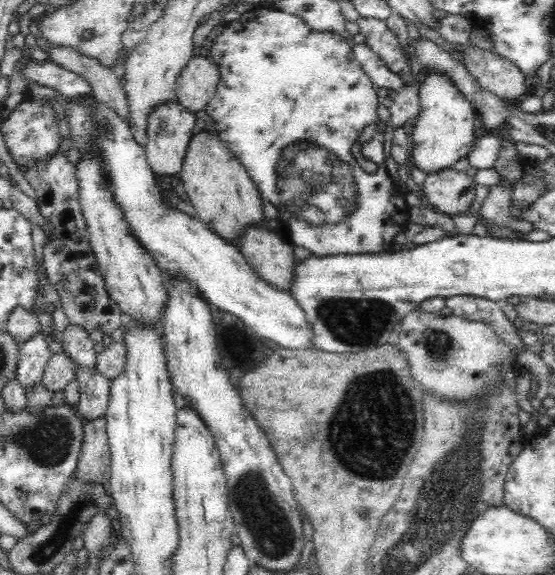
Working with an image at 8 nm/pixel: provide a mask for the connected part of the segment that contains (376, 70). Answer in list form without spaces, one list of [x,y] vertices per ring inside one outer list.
[[[365,43],[351,44],[353,56],[359,61],[359,66],[369,75],[376,88],[387,88],[392,94],[399,93],[405,85],[397,73],[385,66],[385,63],[371,52]]]

